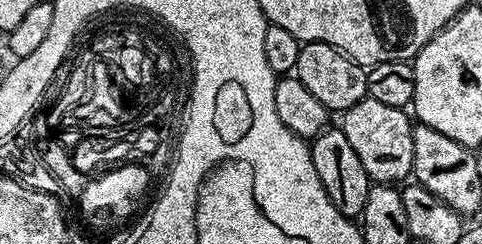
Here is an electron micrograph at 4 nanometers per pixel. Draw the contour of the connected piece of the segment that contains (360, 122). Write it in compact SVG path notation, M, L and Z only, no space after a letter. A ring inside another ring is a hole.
M365 98L342 112L341 126L372 184L398 184L413 172L413 119L404 108ZM408 115L408 116L407 116ZM407 175L407 177L406 177Z

